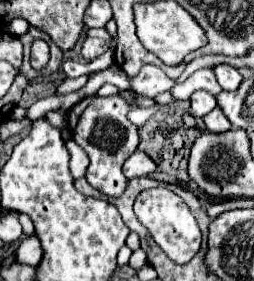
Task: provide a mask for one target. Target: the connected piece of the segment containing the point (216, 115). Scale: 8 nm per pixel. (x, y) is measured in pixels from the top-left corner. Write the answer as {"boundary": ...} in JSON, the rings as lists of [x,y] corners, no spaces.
{"boundary":[[[215,108],[213,112],[209,112],[203,118],[203,122],[205,122],[205,126],[207,126],[209,132],[225,132],[225,130],[231,128],[231,122],[225,118],[225,114],[219,108]]]}

